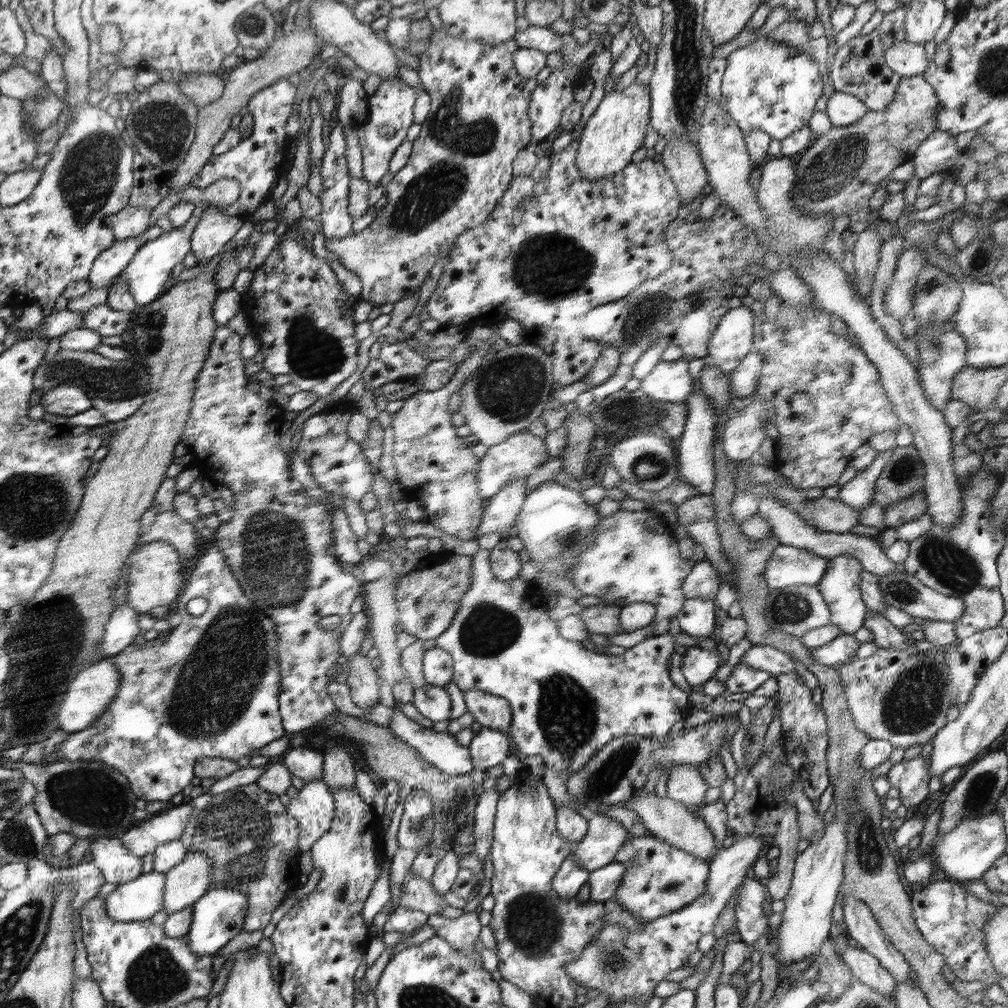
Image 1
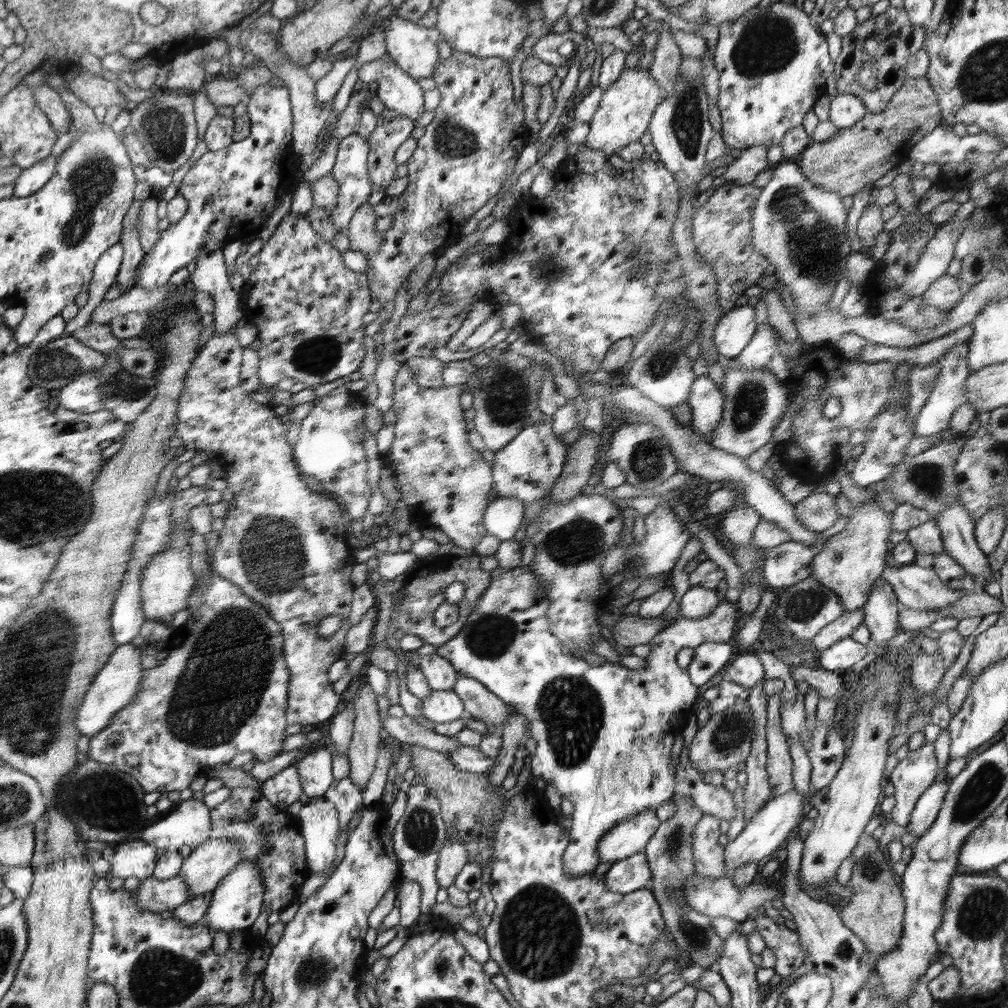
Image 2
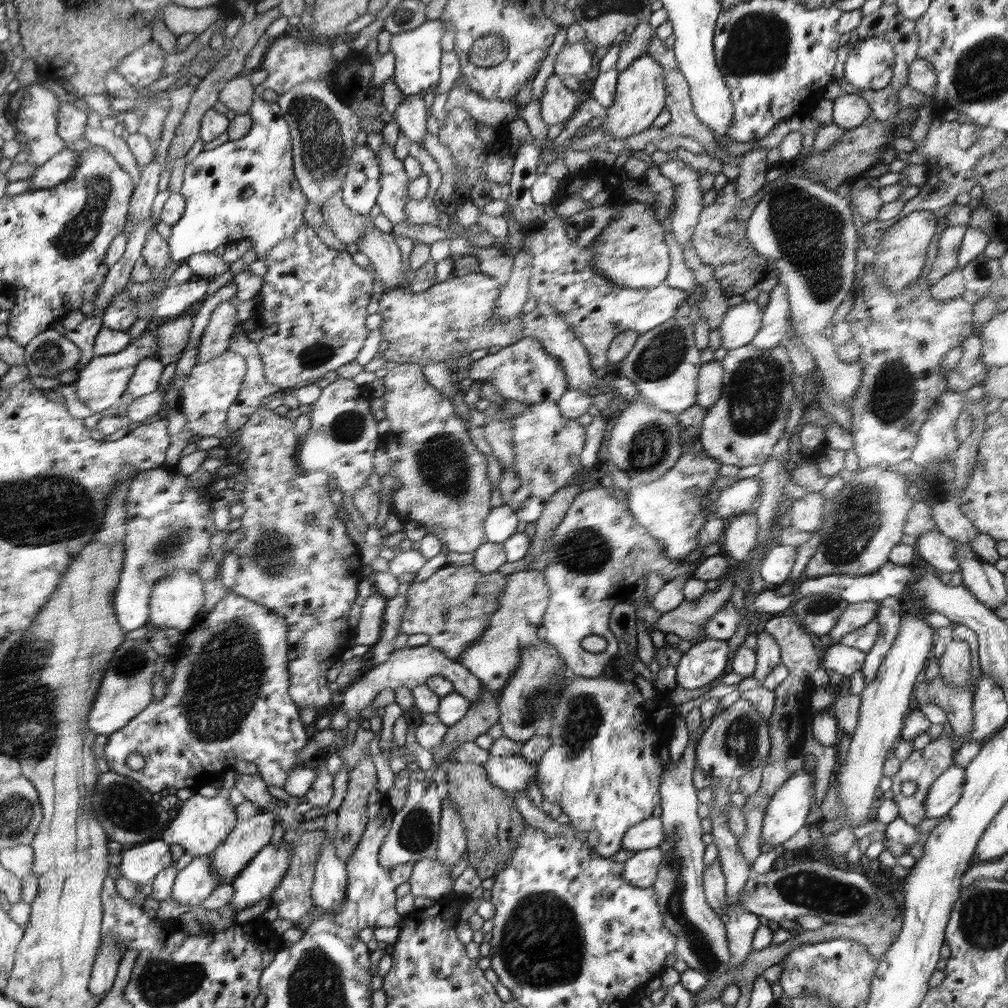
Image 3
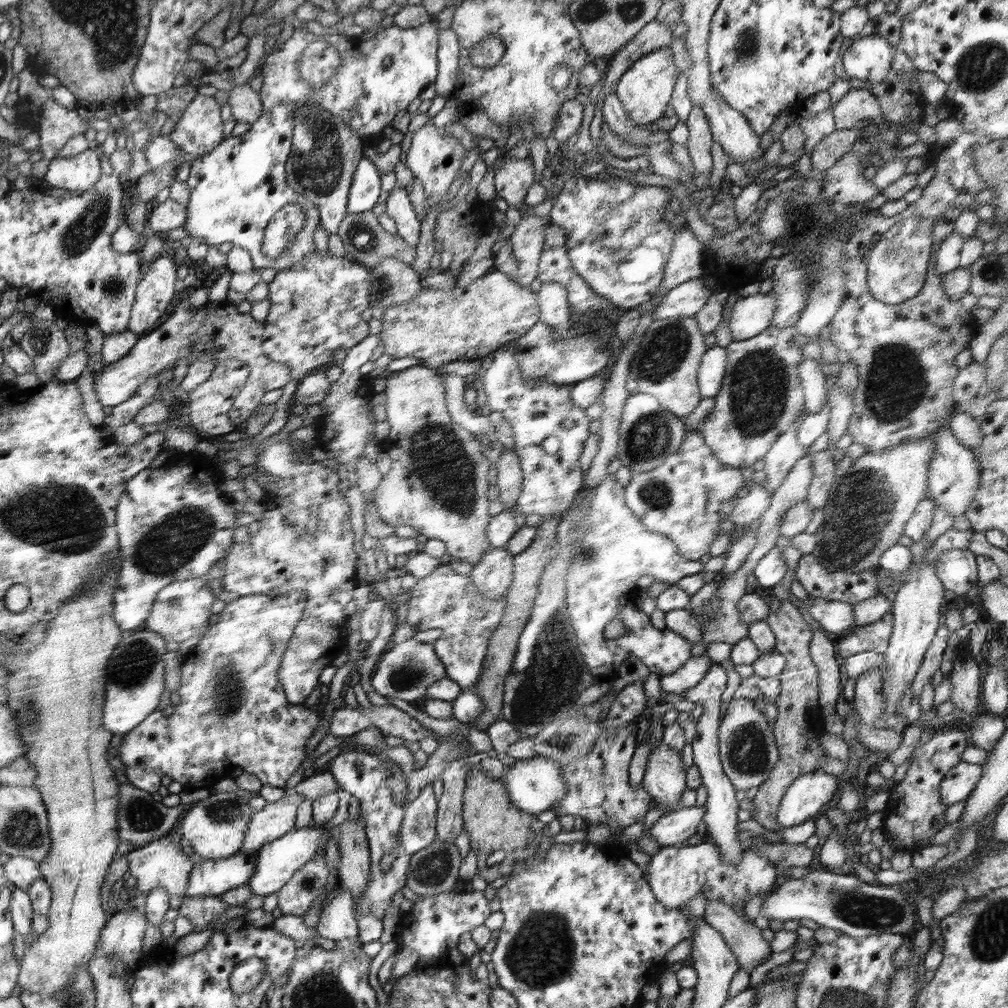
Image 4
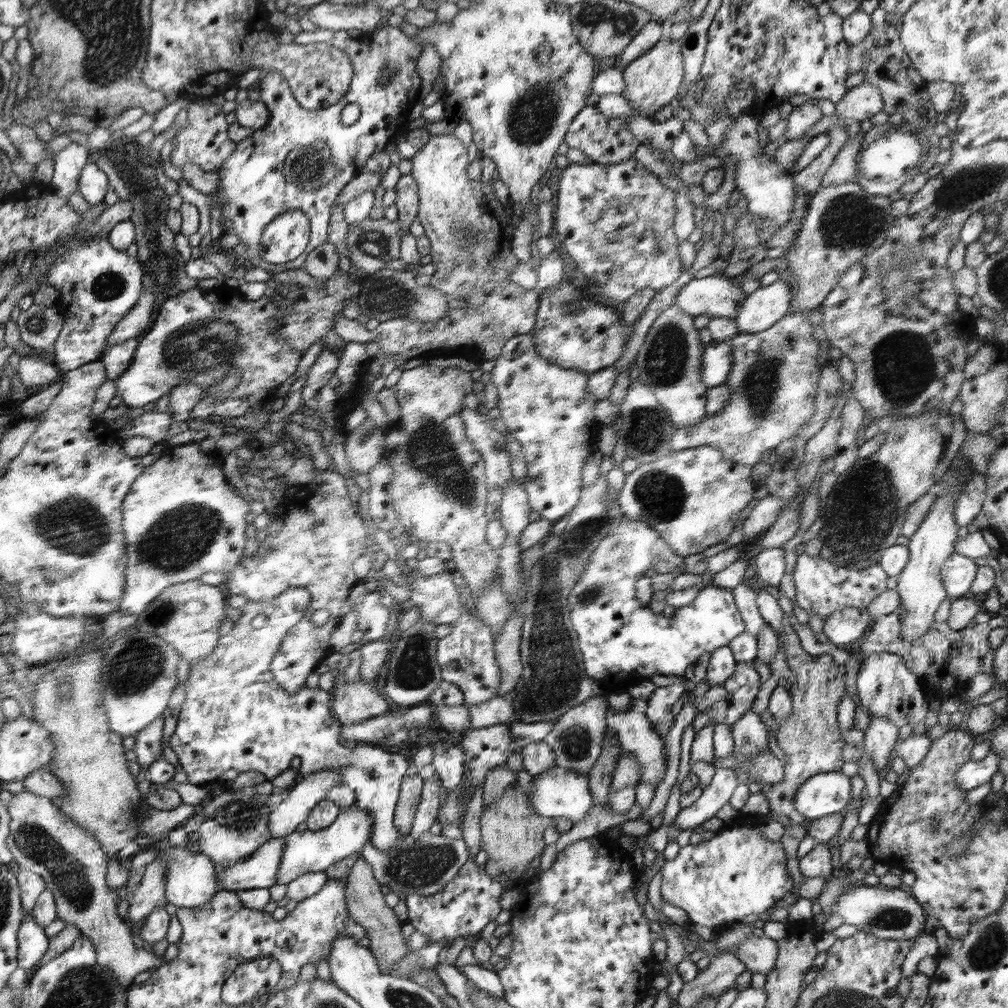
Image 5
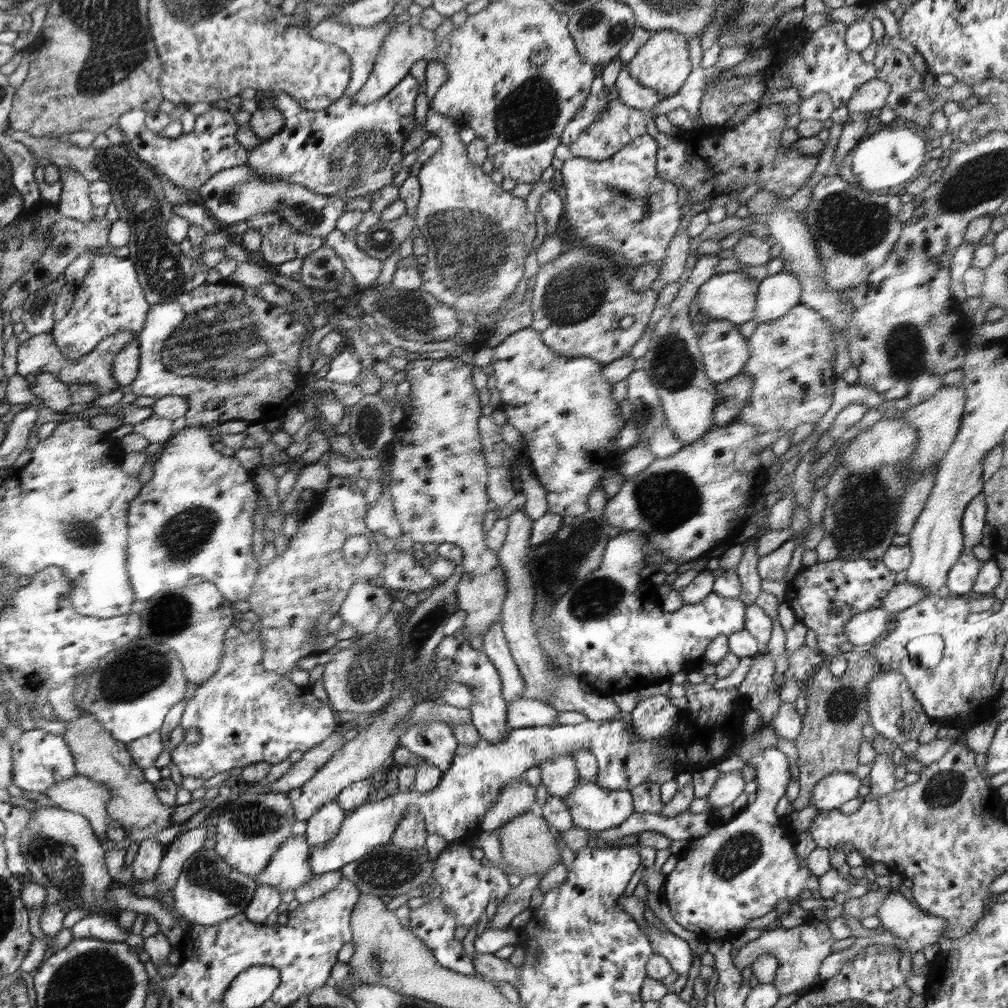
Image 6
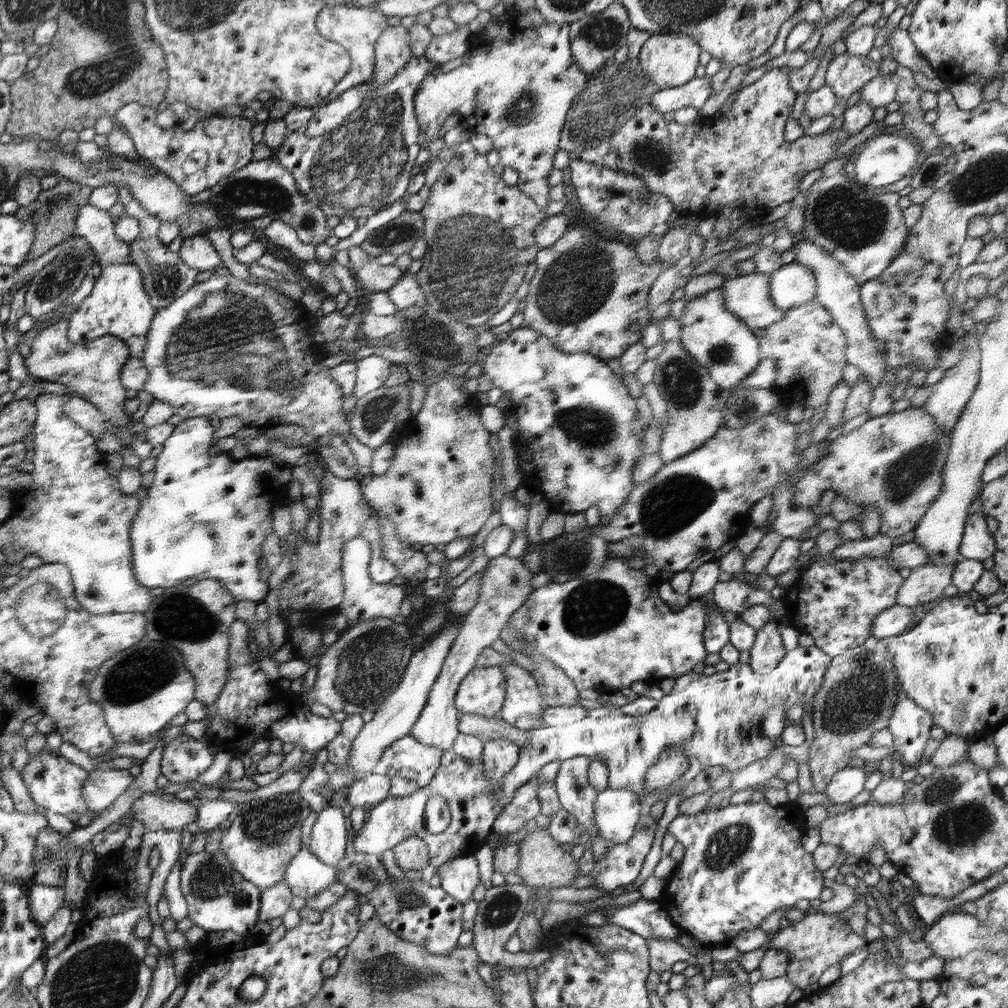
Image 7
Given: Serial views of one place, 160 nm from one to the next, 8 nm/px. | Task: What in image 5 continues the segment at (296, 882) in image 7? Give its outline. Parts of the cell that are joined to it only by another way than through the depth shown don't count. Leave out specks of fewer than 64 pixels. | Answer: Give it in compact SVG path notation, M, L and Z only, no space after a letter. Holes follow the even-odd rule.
M272 837L250 858L226 868L218 865L223 890L252 890L274 886L277 884L284 850L285 837Z

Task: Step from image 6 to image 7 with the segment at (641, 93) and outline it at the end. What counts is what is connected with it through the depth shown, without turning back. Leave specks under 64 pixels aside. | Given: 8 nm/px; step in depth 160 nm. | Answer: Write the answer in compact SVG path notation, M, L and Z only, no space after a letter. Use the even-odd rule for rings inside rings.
M694 77L690 82L673 89L659 89L650 96L650 106L658 114L681 110L682 108L702 109L711 96L711 77Z

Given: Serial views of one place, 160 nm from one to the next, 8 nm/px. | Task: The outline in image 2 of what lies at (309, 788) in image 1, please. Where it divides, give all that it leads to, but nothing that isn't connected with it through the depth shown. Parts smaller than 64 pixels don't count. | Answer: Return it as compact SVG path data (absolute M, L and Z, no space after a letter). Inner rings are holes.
M319 796L318 798L311 798L308 803L303 804L298 816L299 826L302 828L301 833L307 839L307 859L308 866L311 871L327 872L330 876L333 872L334 862L336 862L336 840L337 834L342 829L337 817L336 807L328 802L325 797Z

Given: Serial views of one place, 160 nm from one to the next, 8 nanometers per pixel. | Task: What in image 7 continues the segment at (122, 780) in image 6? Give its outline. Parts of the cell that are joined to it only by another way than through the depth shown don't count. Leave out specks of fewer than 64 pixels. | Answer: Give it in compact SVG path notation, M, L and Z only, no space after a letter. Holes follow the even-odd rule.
M145 792L131 808L134 819L141 820L148 832L181 832L198 819L198 810L192 802L178 799L173 794Z

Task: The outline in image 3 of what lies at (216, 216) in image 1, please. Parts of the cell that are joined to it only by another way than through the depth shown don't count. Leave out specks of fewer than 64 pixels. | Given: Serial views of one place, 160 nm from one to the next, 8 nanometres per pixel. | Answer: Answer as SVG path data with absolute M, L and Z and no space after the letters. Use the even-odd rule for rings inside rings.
M226 298L224 302L221 302L212 311L209 323L206 325L199 340L197 362L206 362L212 358L220 356L223 352L228 350L231 334L238 322L238 317L236 317L237 308L238 305L232 305L232 303L230 303L230 298Z

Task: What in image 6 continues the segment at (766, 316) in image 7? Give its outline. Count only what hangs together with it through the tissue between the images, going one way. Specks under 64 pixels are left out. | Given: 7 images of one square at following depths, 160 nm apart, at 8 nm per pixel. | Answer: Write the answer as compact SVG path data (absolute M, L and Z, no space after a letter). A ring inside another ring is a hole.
M746 272L715 273L697 292L695 300L700 307L701 316L705 318L720 319L734 325L754 321L757 310L757 292L759 282L749 277Z

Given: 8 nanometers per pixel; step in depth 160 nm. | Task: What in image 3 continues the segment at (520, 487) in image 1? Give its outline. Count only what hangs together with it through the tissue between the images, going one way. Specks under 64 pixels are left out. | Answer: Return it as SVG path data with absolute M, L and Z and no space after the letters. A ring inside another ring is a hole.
M506 504L492 508L484 520L484 532L488 542L503 544L517 533L519 519L514 510Z

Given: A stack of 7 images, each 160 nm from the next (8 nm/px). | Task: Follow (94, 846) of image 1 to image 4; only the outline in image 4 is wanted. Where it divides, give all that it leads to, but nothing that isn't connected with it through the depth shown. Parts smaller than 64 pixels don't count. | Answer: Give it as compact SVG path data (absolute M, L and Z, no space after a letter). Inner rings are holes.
M168 836L133 848L127 853L127 860L128 872L136 878L137 882L134 892L140 897L156 888L163 888L169 896L184 896L189 886L189 877L198 858L188 857L182 851L182 846L173 842Z

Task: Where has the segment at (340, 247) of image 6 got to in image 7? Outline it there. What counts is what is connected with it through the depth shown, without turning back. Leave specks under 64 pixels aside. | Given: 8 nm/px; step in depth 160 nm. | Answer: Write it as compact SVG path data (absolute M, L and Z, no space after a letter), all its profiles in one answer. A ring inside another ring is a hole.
M368 256L368 263L365 263L360 269L351 269L352 276L360 282L368 292L376 290L378 292L387 292L398 283L407 271L398 268L398 266L382 266L378 258Z

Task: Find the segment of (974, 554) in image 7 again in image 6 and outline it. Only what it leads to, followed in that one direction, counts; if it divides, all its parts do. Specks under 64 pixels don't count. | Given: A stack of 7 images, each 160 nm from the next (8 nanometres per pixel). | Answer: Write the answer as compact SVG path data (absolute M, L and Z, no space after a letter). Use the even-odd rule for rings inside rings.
M982 492L972 499L962 514L961 530L965 551L971 552L973 546L980 544L984 536L984 527L987 525L985 520L986 512L986 498L984 492Z

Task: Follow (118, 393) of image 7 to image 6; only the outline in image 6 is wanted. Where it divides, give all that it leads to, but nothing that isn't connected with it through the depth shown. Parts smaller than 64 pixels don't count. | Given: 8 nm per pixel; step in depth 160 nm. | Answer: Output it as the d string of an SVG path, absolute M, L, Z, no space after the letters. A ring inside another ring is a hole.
M122 330L112 334L110 337L104 338L91 353L74 360L68 358L59 349L51 332L32 335L28 340L19 343L17 370L19 375L23 377L29 376L29 374L49 372L50 374L55 374L56 378L60 379L60 382L65 382L67 385L75 384L75 382L91 384L91 386L95 386L99 396L106 396L106 394L112 394L114 390L118 390L121 387L113 374L115 357L126 345L131 344L135 336L136 334L130 330Z

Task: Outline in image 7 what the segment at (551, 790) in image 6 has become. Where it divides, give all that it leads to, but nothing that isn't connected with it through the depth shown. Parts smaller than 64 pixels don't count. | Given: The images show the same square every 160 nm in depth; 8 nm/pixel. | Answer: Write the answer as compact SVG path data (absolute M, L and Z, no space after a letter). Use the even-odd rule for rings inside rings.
M576 756L562 761L555 778L555 789L561 808L573 814L574 818L587 828L593 858L596 861L601 860L612 845L600 836L594 822L594 803L599 790L589 781L588 769L591 761L587 756Z

